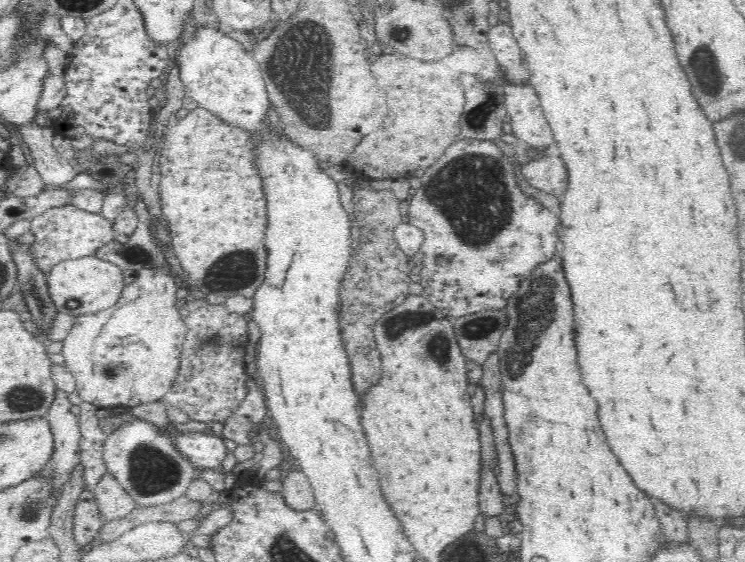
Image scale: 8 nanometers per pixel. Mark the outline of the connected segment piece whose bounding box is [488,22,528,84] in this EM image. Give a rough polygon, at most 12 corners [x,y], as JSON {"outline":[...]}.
{"outline":[[504,22],[488,28],[488,42],[512,83],[528,83],[520,48]]}

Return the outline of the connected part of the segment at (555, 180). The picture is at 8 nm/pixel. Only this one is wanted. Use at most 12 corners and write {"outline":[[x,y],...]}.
{"outline":[[546,156],[521,168],[524,185],[562,194],[568,174],[562,160]]}

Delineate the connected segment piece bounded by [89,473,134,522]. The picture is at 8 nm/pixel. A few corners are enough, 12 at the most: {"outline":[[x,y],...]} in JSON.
{"outline":[[111,474],[89,489],[102,522],[134,508]]}

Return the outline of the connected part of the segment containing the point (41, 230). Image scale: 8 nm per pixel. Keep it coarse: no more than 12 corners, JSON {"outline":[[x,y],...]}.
{"outline":[[64,199],[29,220],[46,275],[118,238],[100,213]]}

